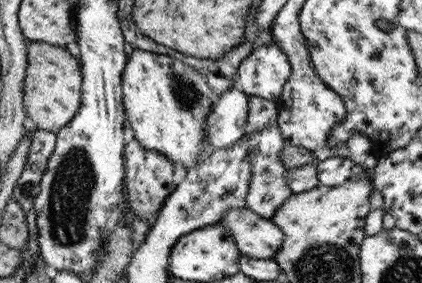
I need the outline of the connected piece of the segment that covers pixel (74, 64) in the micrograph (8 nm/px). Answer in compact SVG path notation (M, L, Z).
M26 41L26 68L22 76L24 114L35 128L58 132L77 113L81 102L81 72L79 60L69 49L50 46L46 42Z

